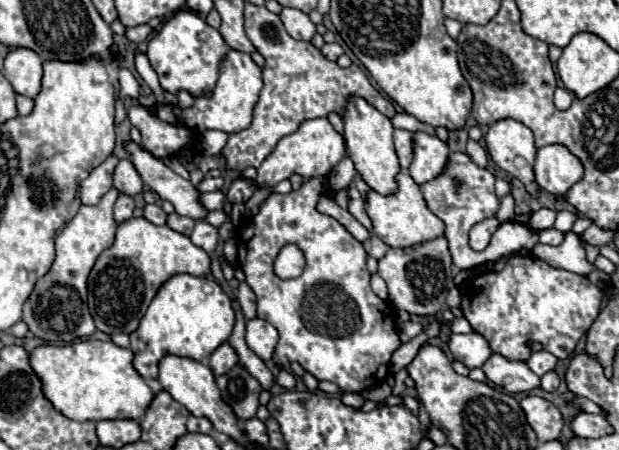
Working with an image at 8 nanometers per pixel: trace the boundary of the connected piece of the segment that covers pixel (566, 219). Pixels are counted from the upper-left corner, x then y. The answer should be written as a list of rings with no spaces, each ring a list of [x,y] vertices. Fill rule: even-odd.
[[[564,211],[564,213],[558,213],[556,221],[554,221],[554,229],[562,231],[562,233],[568,233],[572,229],[572,223],[576,221],[576,213],[570,213],[570,211]]]

